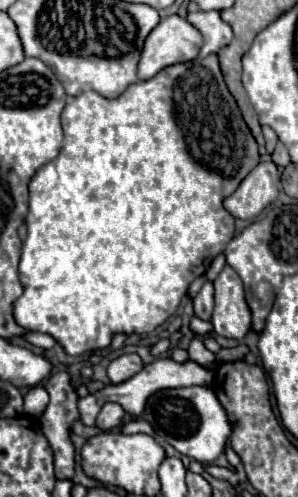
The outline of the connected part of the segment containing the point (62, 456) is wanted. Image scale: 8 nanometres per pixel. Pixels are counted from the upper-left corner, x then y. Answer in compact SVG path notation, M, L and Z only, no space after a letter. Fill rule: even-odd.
M55 374L49 378L45 384L45 390L49 392L51 400L41 416L41 430L47 436L53 452L55 452L55 478L57 480L71 480L75 474L75 448L71 442L71 428L79 420L79 410L77 410L77 396L75 390L71 388L69 374Z

